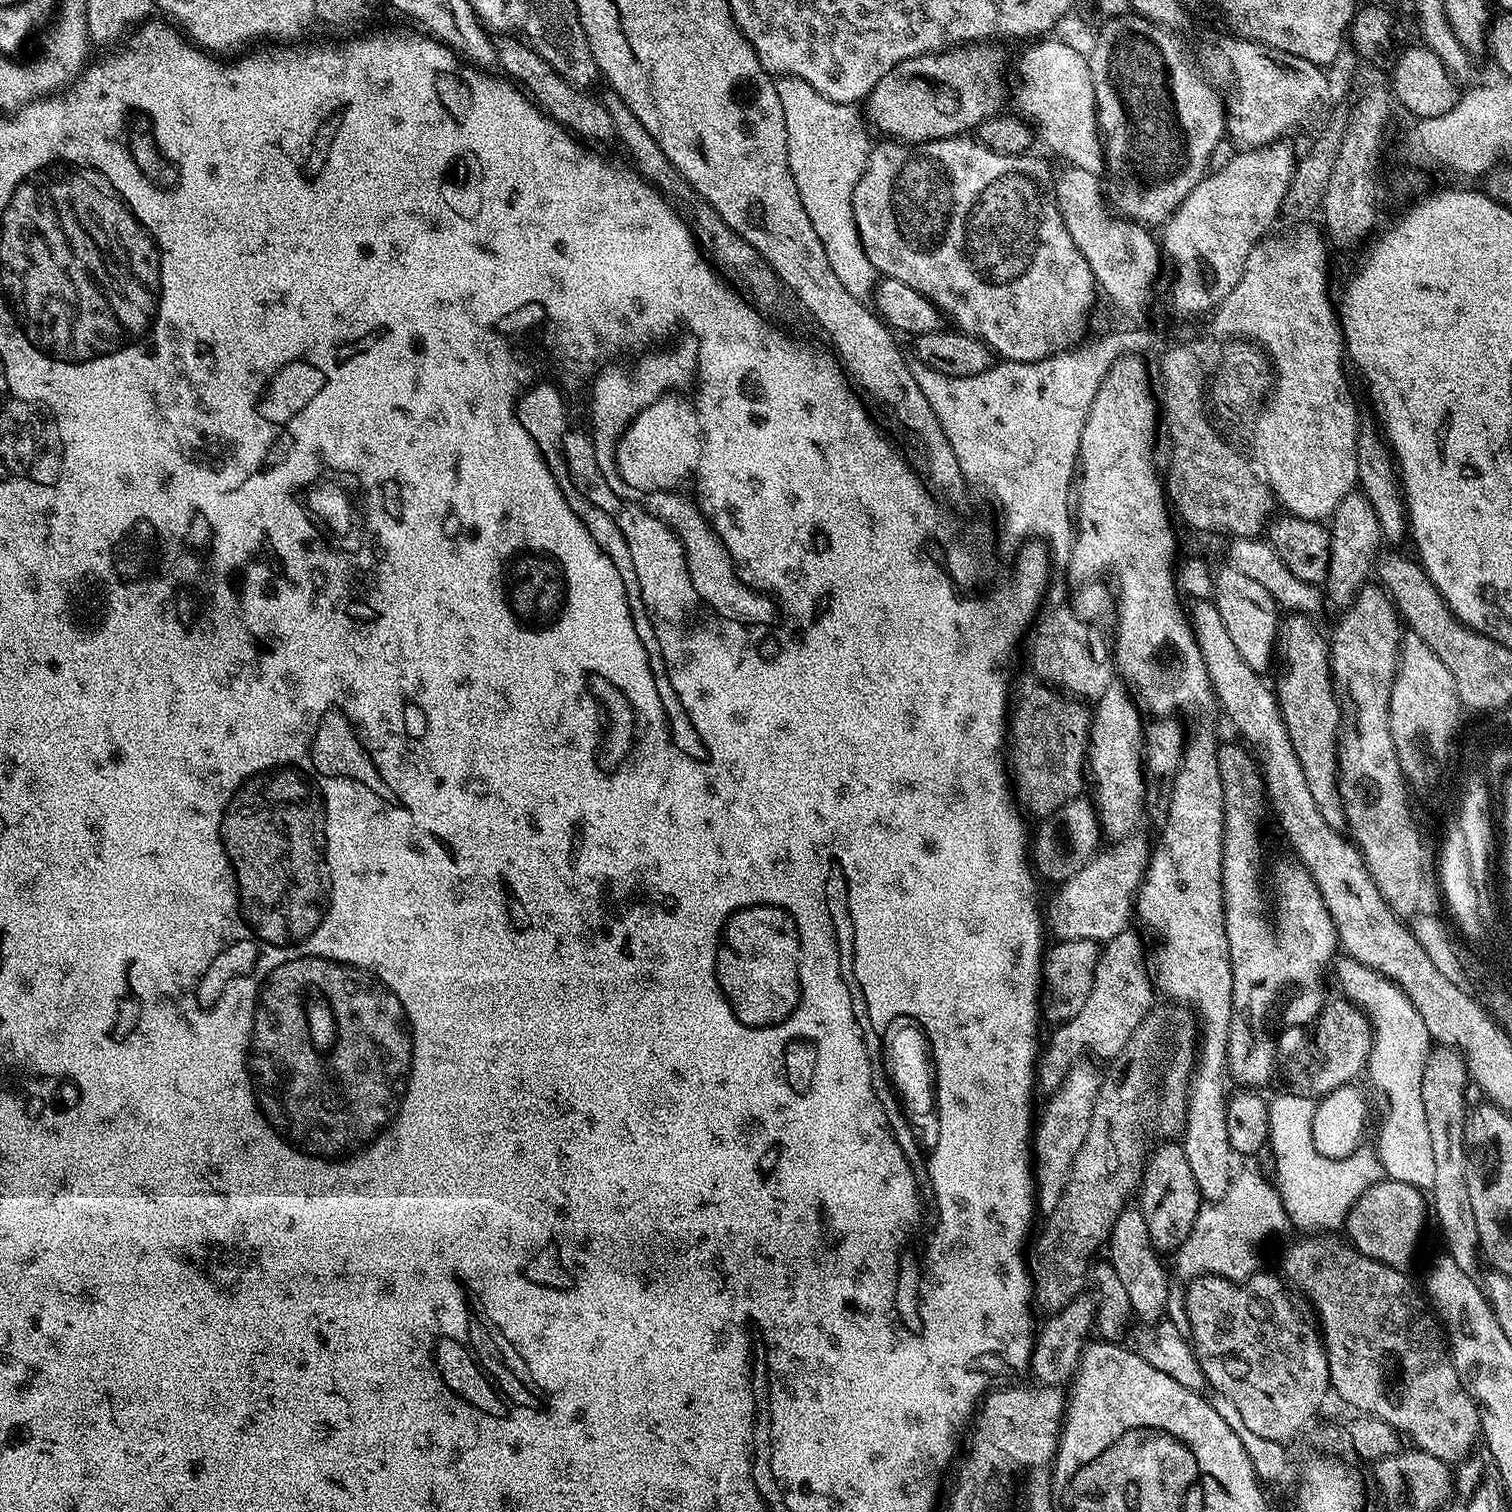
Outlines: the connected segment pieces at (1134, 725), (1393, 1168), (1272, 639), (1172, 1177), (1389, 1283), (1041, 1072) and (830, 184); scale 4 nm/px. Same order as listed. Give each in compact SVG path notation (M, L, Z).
M1114 682L1109 686L1106 694L1102 694L1094 704L1092 730L1088 735L1086 768L1090 773L1091 787L1092 784L1096 787L1094 803L1100 827L1103 835L1107 839L1109 836L1109 841L1112 842L1121 840L1124 836L1133 835L1137 831L1136 819L1144 816L1146 720L1143 718L1145 719L1133 693L1120 682Z
M1340 958L1334 964L1339 995L1352 1001L1370 1018L1372 1049L1366 1076L1388 1099L1388 1113L1376 1132L1374 1151L1389 1180L1409 1183L1421 1190L1431 1189L1434 1182L1434 1154L1430 1129L1426 1127L1426 1106L1422 1106L1422 1070L1426 1070L1428 1053L1434 1047L1431 1034L1422 1022L1422 1014L1394 981L1375 972L1362 962Z
M1217 567L1214 572L1214 603L1218 614L1222 614L1222 623L1230 633L1230 639L1238 649L1242 662L1246 662L1250 670L1261 674L1267 673L1267 668L1272 664L1272 652L1274 656L1278 648L1281 609L1270 590L1266 590L1266 586L1254 582L1254 578L1242 574L1237 568L1223 567Z
M1164 1142L1152 1149L1144 1165L1144 1179L1138 1189L1138 1207L1146 1218L1152 1245L1161 1254L1174 1254L1186 1242L1202 1205L1190 1162L1186 1162L1183 1143Z
M1308 1234L1300 1238L1304 1240L1294 1241L1292 1249L1284 1256L1285 1273L1283 1272L1285 1277L1292 1276L1292 1280L1296 1284L1302 1283L1304 1276L1308 1276L1304 1280L1304 1288L1308 1291L1309 1302L1316 1307L1316 1312L1320 1315L1318 1328L1322 1333L1324 1347L1328 1350L1328 1382L1331 1391L1335 1395L1337 1392L1350 1407L1357 1408L1357 1413L1375 1416L1381 1419L1382 1422L1388 1423L1390 1427L1396 1429L1401 1437L1407 1438L1409 1436L1412 1439L1411 1443L1415 1447L1422 1449L1424 1452L1434 1454L1434 1458L1444 1461L1445 1464L1452 1466L1459 1461L1465 1460L1466 1457L1472 1455L1482 1436L1480 1430L1480 1410L1458 1378L1456 1367L1452 1365L1452 1353L1446 1343L1445 1333L1442 1331L1437 1317L1430 1311L1421 1289L1417 1285L1417 1289L1412 1285L1412 1280L1407 1276L1409 1274L1407 1271L1392 1268L1390 1265L1386 1265L1382 1261L1372 1260L1370 1257L1361 1256L1359 1250L1354 1248L1352 1244L1345 1242L1343 1239L1340 1241L1338 1237L1339 1235L1336 1234Z
M1125 930L1118 933L1113 940L1107 941L1099 949L1090 998L1086 998L1086 1006L1082 1010L1078 1010L1078 1014L1074 1019L1066 1024L1059 1025L1053 1031L1056 1033L1049 1040L1047 1037L1046 1047L1039 1053L1036 1065L1036 1078L1039 1087L1041 1089L1045 1088L1045 1093L1051 1094L1055 1092L1061 1082L1068 1077L1068 1072L1074 1066L1074 1061L1080 1058L1075 1058L1075 1056L1080 1056L1083 1052L1093 1052L1098 1059L1104 1060L1103 1062L1115 1060L1118 1053L1122 1050L1122 1046L1126 1046L1126 1042L1130 1042L1130 1034L1134 1034L1134 1030L1138 1030L1140 1023L1152 1011L1154 1007L1154 1001L1152 1001L1152 996L1154 997L1154 981L1149 969L1146 967L1146 952L1144 956L1144 948L1140 945L1140 936L1132 931Z
M780 76L776 80L776 89L778 102L782 102L782 114L786 114L790 170L794 174L794 186L798 186L798 198L802 198L802 206L806 206L806 218L810 218L810 226L814 226L814 234L818 234L822 250L826 250L826 258L830 258L830 266L838 282L842 282L842 286L846 286L846 290L850 290L858 302L871 305L876 295L878 273L870 258L866 258L852 209L854 186L858 186L874 147L873 141L868 141L869 125L865 113L861 109L860 113L855 103L836 104L826 99L821 92L814 90L814 86L802 82L796 76Z

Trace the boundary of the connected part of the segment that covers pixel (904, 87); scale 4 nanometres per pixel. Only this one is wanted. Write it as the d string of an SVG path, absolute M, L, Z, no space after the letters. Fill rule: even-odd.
M973 42L898 62L894 70L878 78L866 97L866 112L874 128L876 123L877 130L888 135L885 137L905 144L924 144L927 140L941 140L979 128L981 122L1003 109L1000 107L1004 104L1004 52L1000 46L996 42Z

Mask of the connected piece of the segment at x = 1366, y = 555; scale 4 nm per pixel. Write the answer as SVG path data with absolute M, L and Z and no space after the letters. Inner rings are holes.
M1354 490L1336 507L1330 518L1330 562L1326 577L1326 596L1329 601L1343 610L1356 599L1360 589L1369 583L1368 575L1374 572L1378 559L1378 551L1382 545L1382 533L1378 514L1374 514L1374 506L1370 506L1363 492Z

